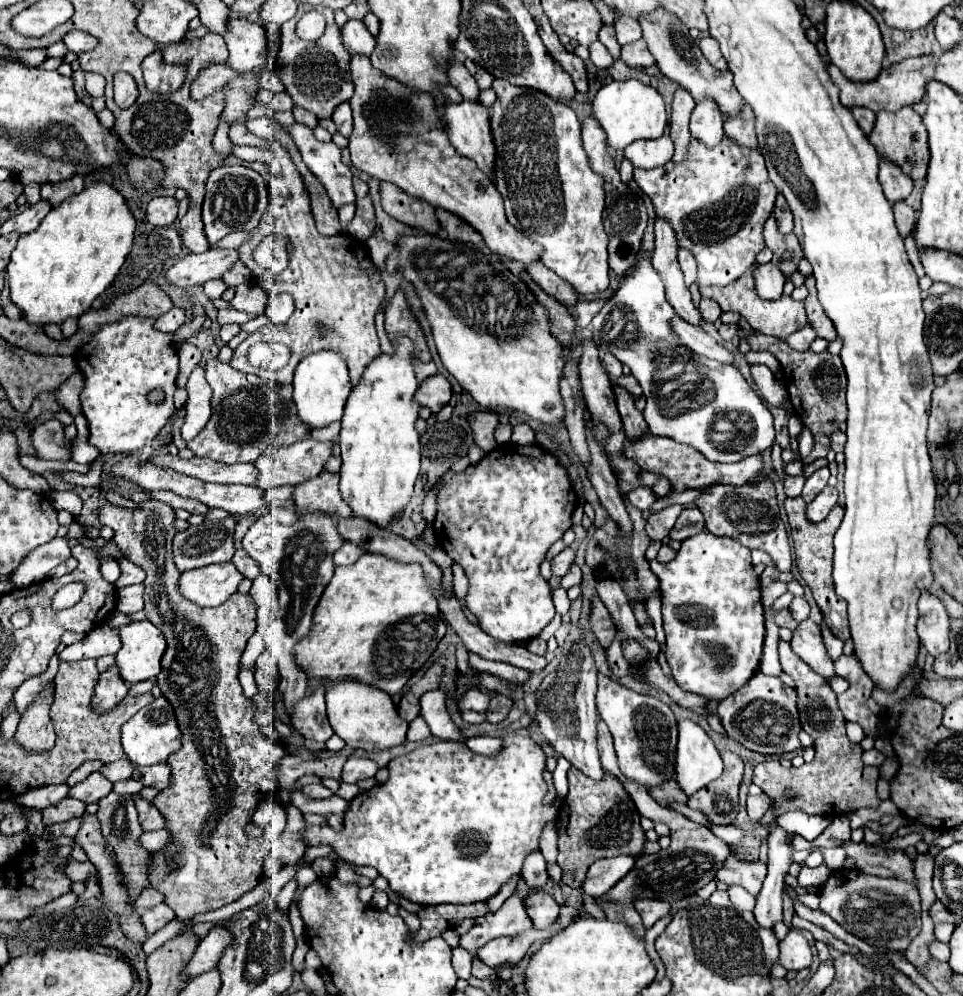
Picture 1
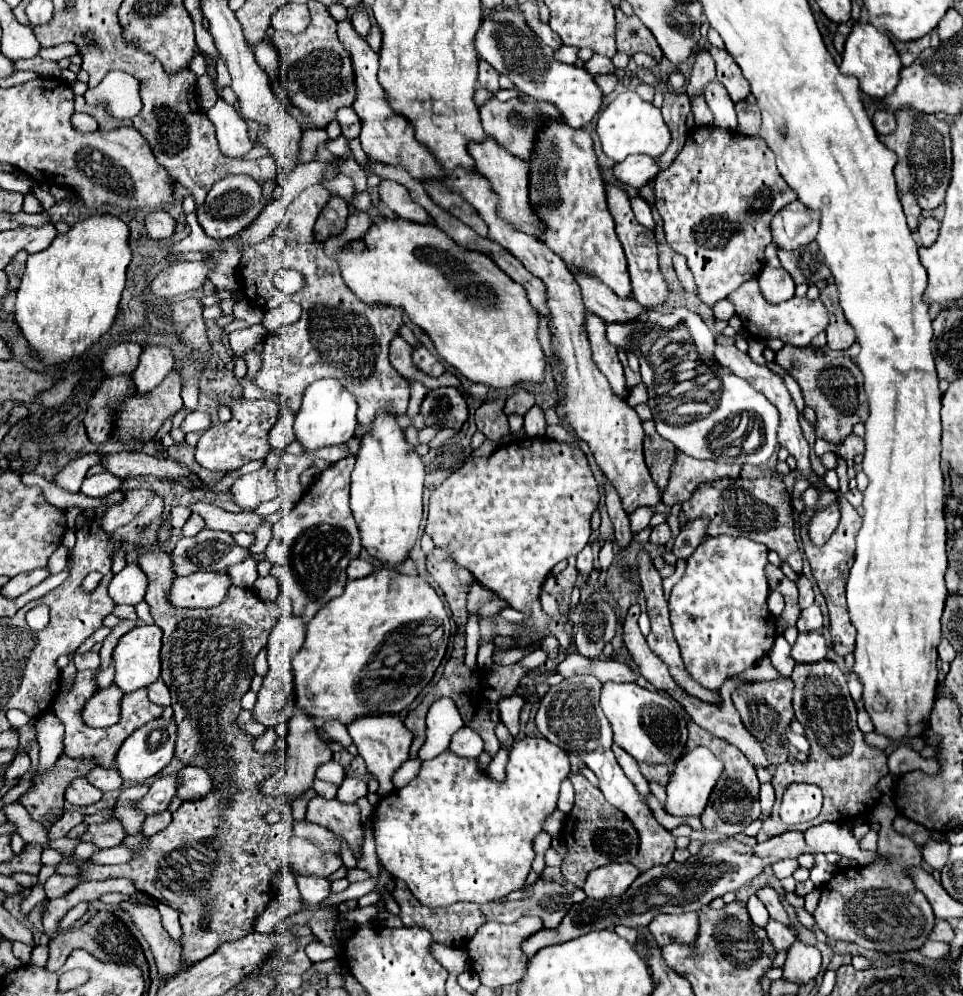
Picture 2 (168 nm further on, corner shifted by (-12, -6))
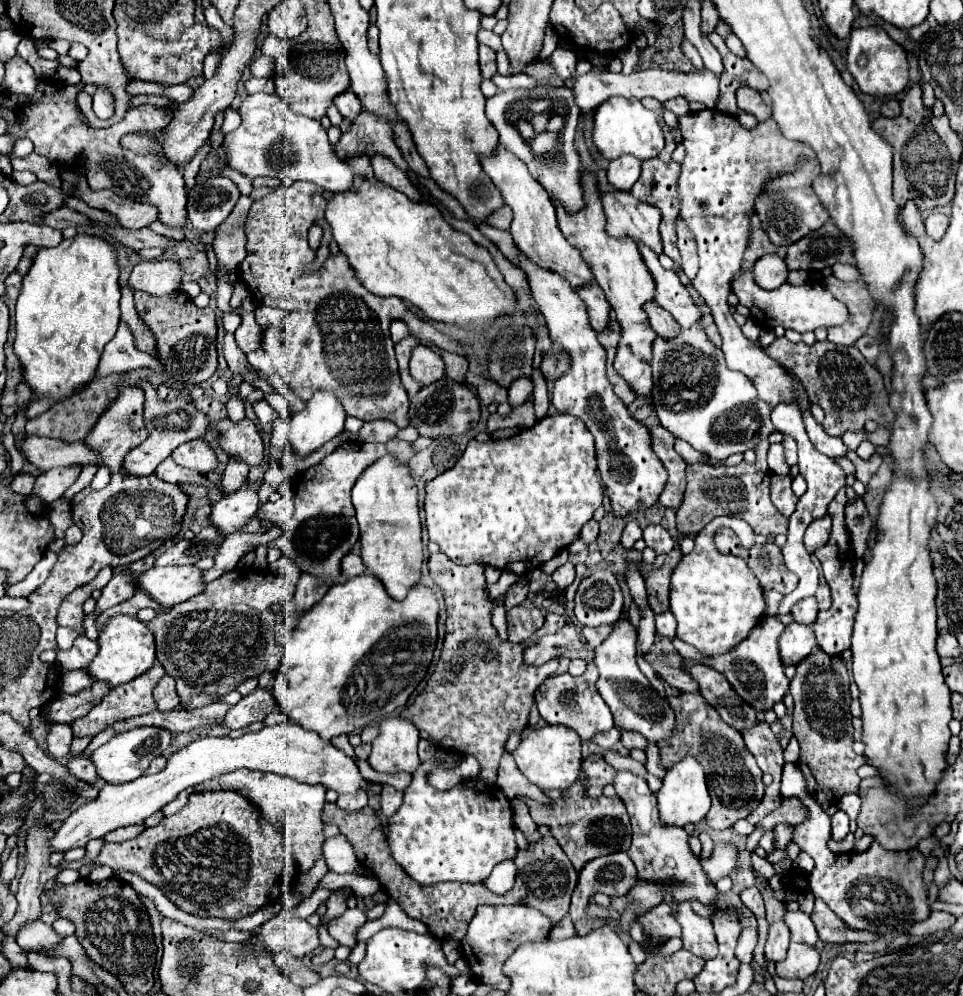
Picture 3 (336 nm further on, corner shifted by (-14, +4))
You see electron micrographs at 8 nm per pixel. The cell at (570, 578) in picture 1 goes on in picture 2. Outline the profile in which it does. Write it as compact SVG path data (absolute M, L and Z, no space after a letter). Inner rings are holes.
M590 542L584 546L584 550L576 556L576 568L580 570L580 572L584 572L584 574L590 574L590 570L592 570L592 546L590 546Z

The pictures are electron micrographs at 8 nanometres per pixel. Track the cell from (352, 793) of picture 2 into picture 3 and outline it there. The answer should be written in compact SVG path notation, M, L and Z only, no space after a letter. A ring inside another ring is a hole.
M358 792L358 794L342 794L342 796L338 796L338 800L336 800L336 804L340 806L340 808L346 808L346 810L360 810L360 808L364 808L366 806L366 792Z

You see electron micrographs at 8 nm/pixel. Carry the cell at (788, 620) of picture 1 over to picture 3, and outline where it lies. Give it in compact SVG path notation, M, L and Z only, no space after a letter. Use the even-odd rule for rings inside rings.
M774 542L754 544L746 552L740 552L740 556L752 568L764 590L778 590L782 594L790 594L798 586L796 576L788 572L788 568L784 568L782 552Z

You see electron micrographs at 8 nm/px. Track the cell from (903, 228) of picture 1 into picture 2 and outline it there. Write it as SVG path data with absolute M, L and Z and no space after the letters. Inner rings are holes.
M922 218L920 226L918 226L916 238L920 240L922 246L932 246L936 242L936 238L938 238L938 228L940 228L938 220L934 220L934 218Z

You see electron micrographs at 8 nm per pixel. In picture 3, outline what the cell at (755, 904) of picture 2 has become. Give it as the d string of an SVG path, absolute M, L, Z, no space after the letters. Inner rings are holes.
M750 927L741 932L735 949L736 957L741 963L751 963L753 961L753 952L757 941L757 928Z

